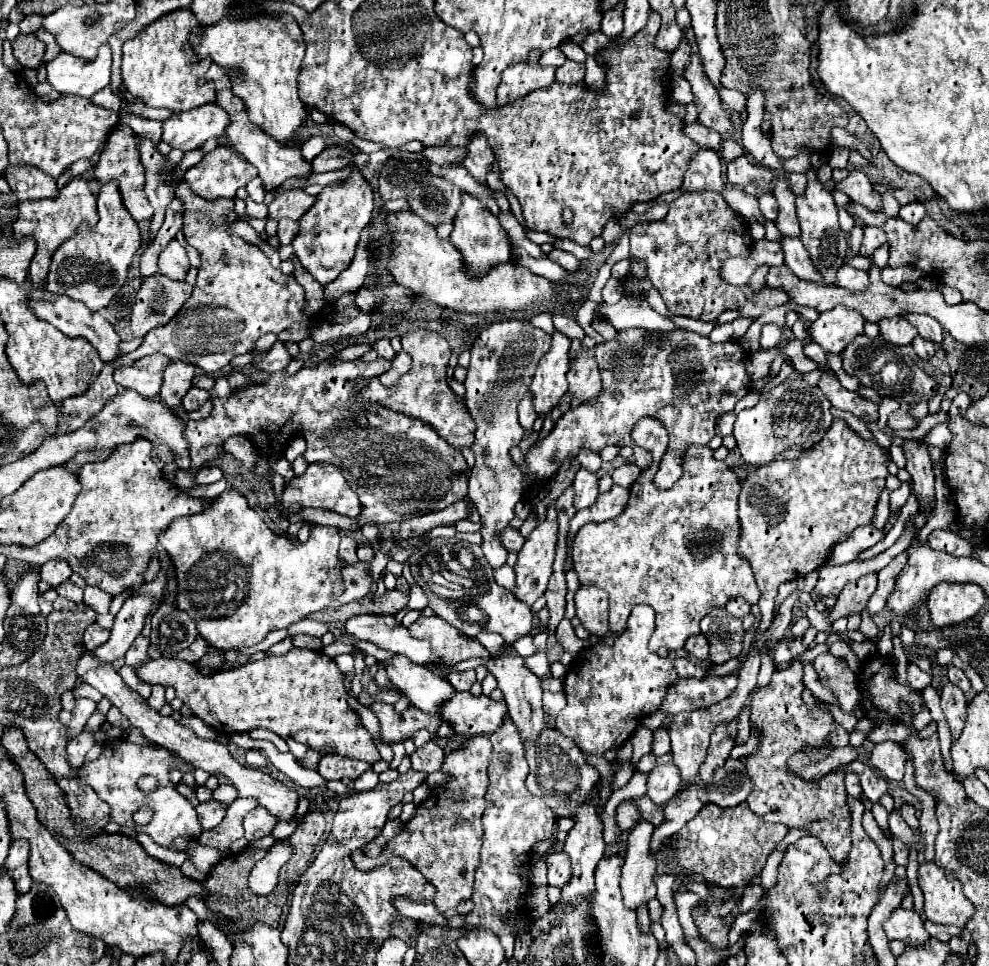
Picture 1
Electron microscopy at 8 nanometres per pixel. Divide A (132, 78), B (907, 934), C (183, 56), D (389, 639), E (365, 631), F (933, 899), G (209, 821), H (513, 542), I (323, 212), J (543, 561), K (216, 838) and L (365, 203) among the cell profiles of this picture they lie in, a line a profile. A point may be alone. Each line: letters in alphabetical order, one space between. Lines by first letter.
A C
B
D E
F
G
H
I L
J
K

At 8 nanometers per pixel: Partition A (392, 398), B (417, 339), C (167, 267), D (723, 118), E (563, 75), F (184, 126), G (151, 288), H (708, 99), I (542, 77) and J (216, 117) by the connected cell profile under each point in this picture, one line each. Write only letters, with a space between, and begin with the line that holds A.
A B
C
D H
E
F J
G
I

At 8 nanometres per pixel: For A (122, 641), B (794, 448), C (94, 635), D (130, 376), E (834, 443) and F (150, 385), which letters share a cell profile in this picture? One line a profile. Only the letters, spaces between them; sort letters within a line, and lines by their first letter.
A
B
C
D F
E

